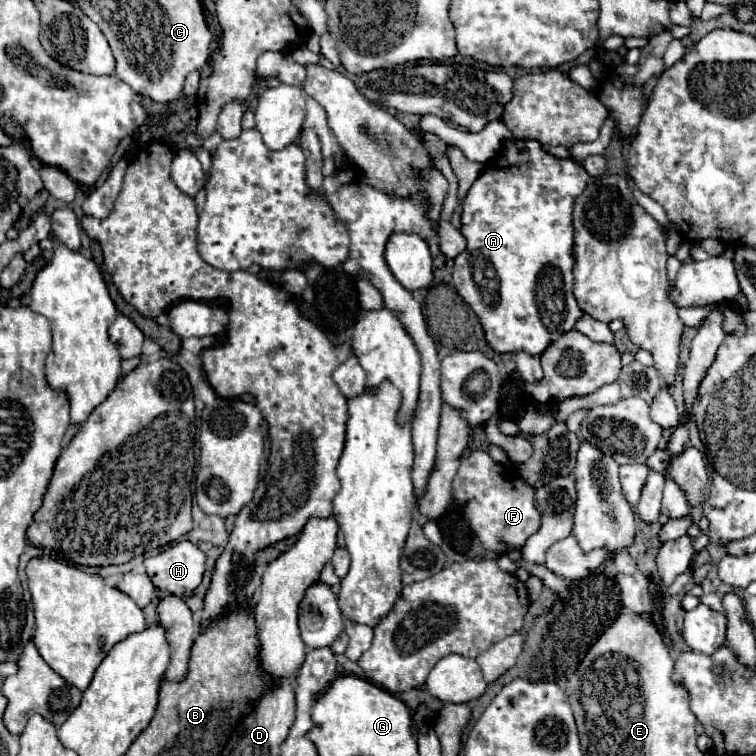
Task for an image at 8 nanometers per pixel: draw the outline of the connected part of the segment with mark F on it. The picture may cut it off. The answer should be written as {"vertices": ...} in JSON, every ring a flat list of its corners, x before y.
{"vertices":[[471,450,461,456,461,466,453,480,453,502,459,506,463,518,485,550,495,554,521,550,541,526,541,512,535,506,535,490,513,468,505,468,499,462,495,468,495,460,487,450]]}

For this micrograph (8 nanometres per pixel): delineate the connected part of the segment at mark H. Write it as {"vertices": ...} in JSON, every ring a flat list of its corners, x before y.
{"vertices":[[181,540,157,556,147,558,145,570,159,590,187,598,201,584,205,554,195,544]]}

